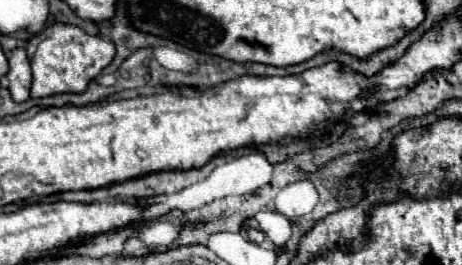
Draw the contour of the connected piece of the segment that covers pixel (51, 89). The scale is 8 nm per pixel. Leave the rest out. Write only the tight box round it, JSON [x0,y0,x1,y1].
[27,23,115,97]

